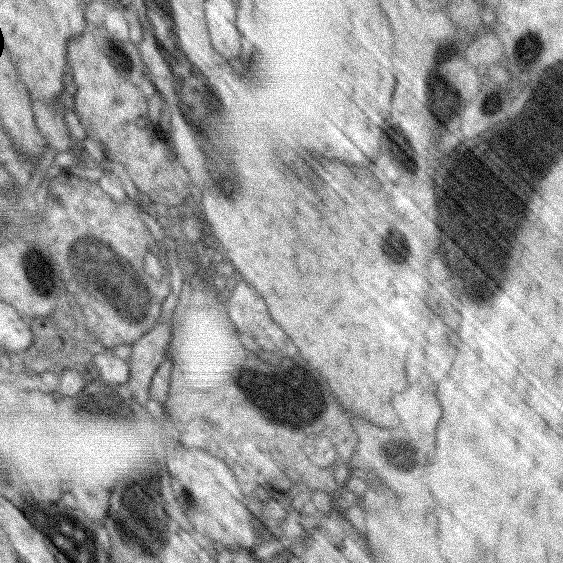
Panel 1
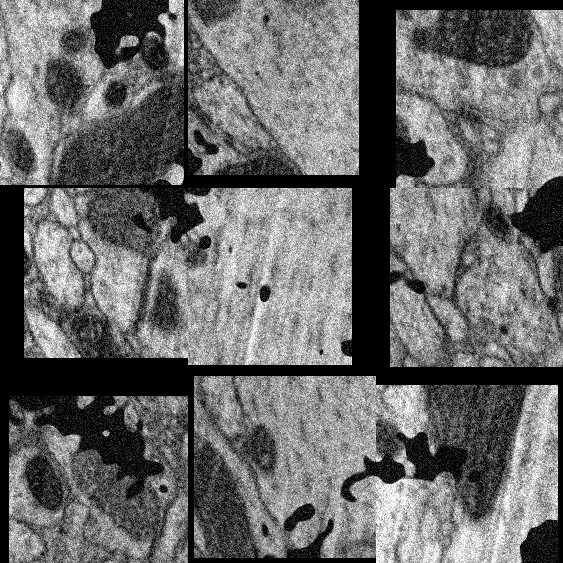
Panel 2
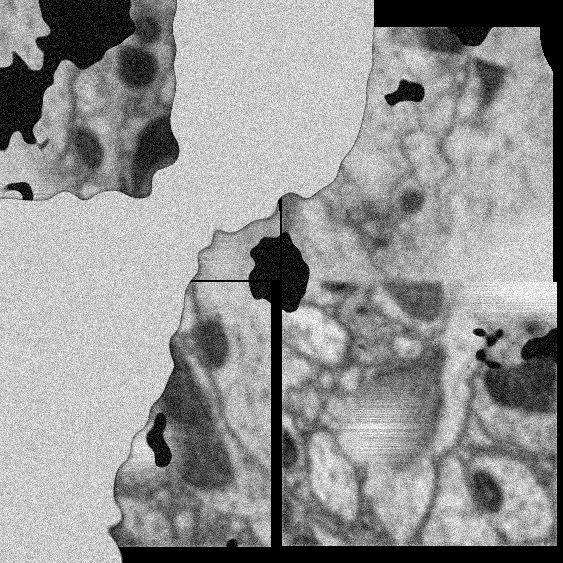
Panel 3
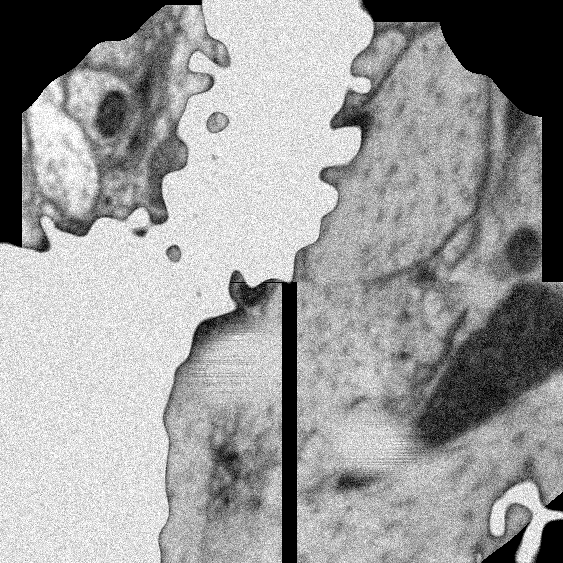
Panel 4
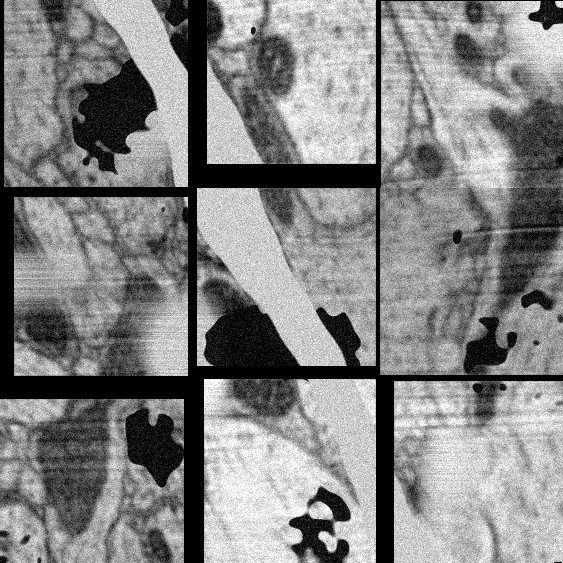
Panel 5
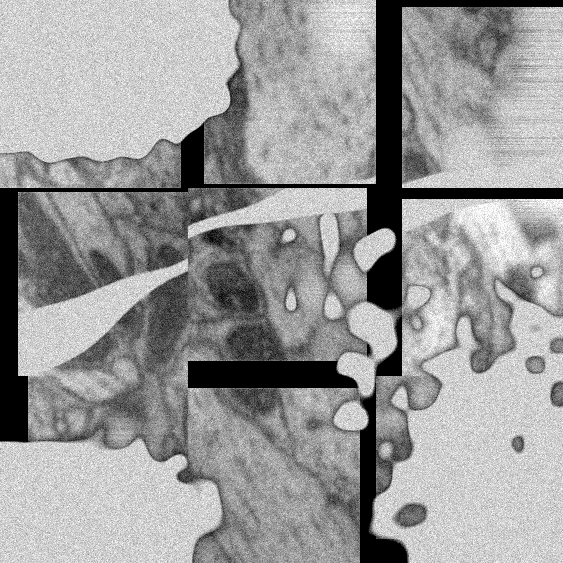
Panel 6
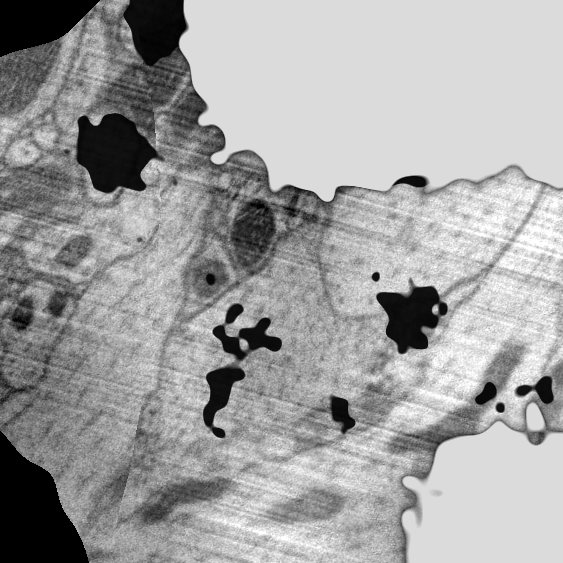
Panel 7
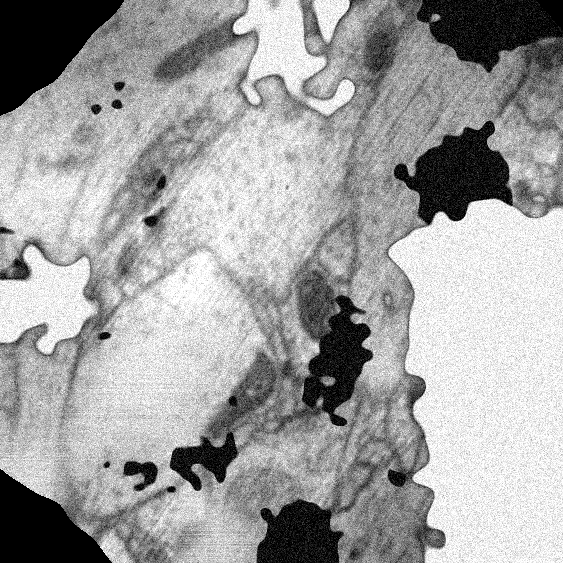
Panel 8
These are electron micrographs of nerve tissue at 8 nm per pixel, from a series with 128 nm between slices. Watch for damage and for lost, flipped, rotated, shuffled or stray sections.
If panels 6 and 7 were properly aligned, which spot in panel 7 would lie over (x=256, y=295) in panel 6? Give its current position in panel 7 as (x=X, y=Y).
(x=253, y=260)

